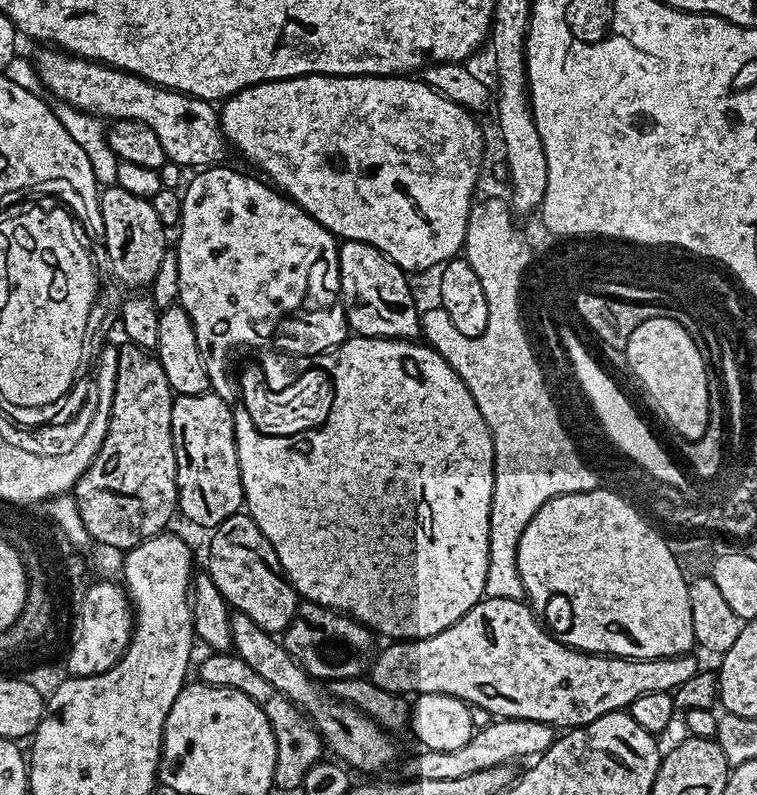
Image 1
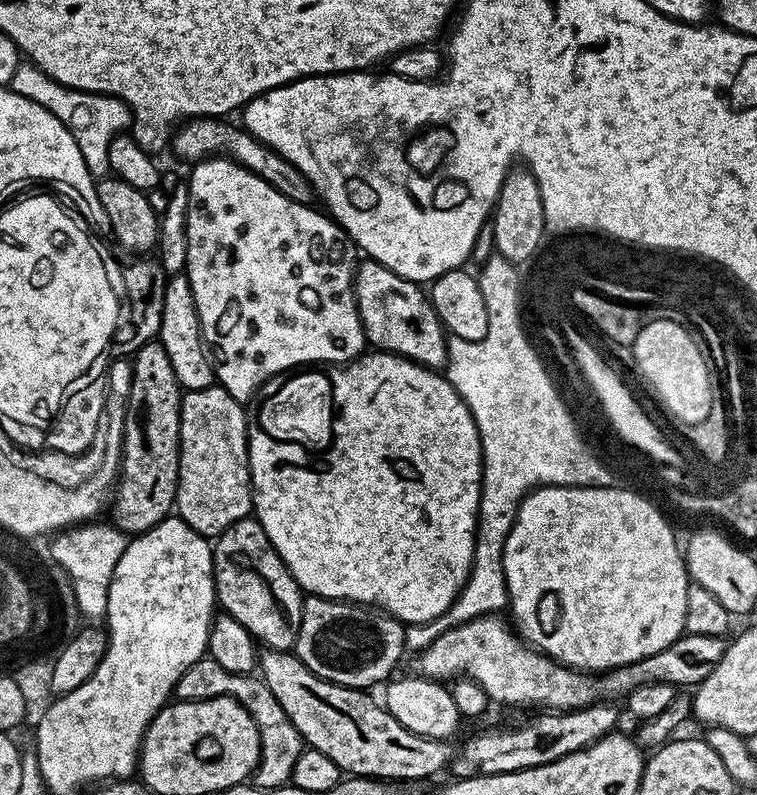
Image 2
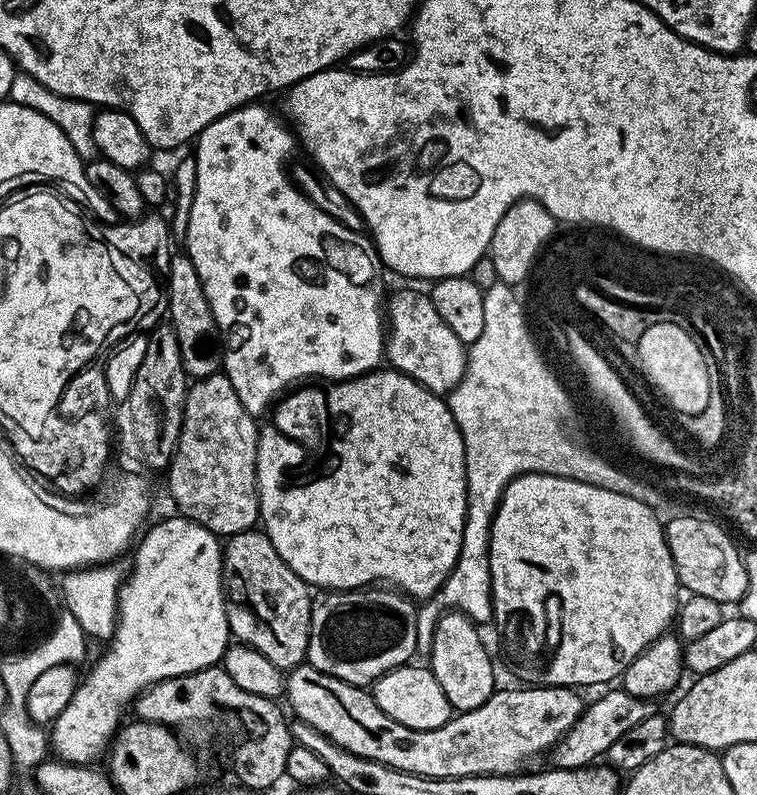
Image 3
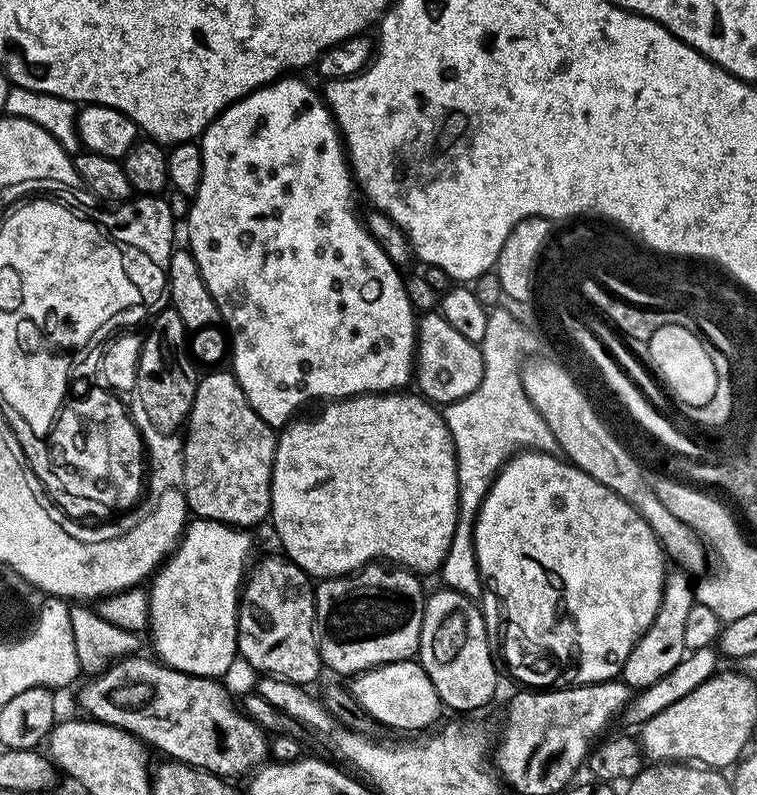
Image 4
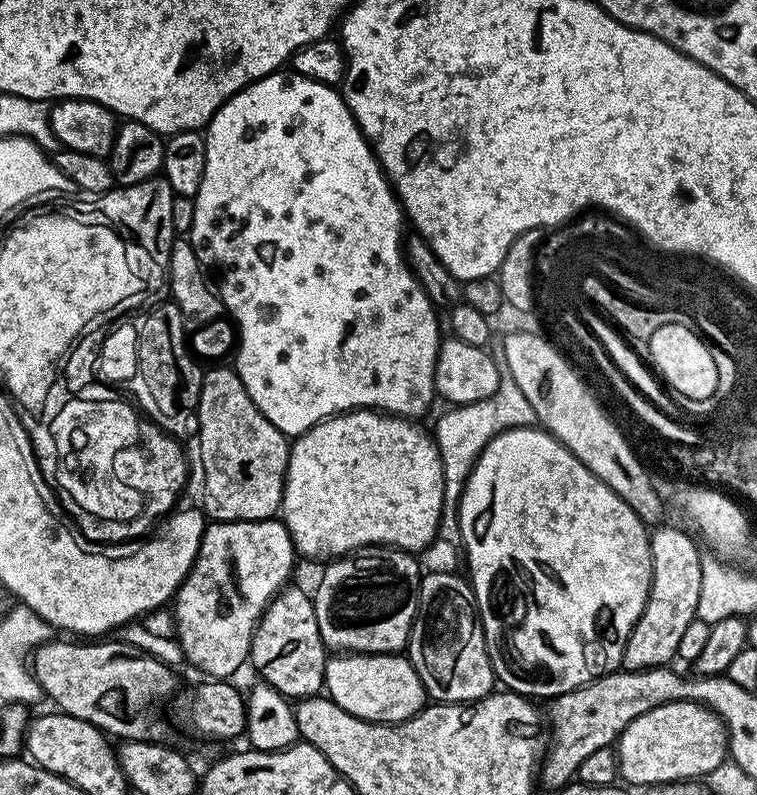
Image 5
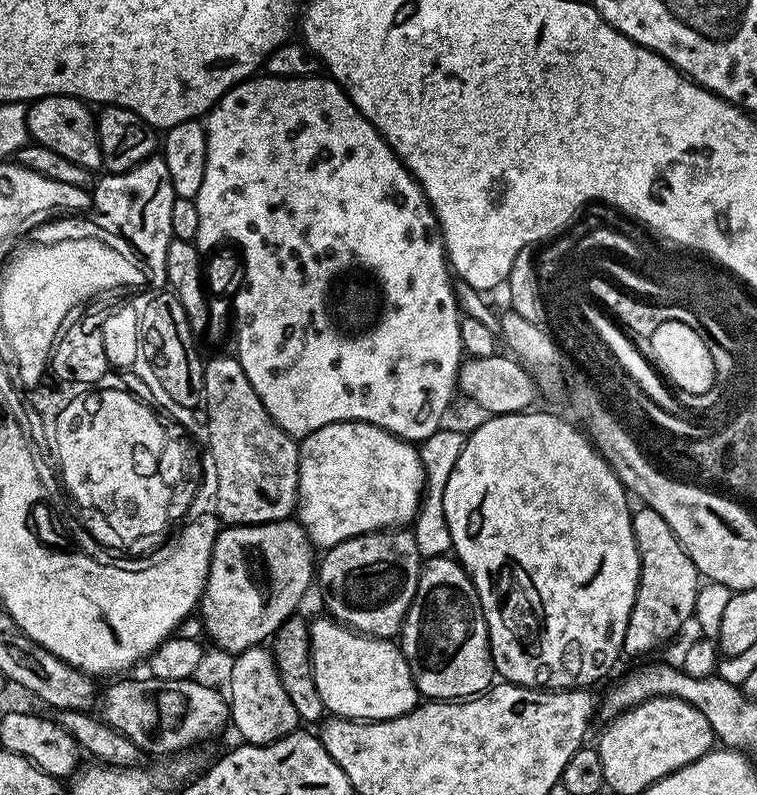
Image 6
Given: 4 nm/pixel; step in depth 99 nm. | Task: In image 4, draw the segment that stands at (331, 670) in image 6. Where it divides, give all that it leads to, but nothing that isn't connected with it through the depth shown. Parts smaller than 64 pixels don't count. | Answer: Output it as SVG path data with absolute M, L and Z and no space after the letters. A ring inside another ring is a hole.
M415 659L399 660L361 672L351 677L350 691L359 702L360 709L377 725L401 728L404 734L415 733L412 732L415 728L431 729L442 713L438 690L434 690L434 682L430 682L426 670Z

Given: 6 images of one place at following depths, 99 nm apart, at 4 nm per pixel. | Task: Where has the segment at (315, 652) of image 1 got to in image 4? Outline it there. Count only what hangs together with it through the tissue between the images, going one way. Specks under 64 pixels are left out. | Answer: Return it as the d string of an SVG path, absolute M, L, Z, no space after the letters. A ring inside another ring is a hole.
M373 562L359 568L356 572L350 572L346 576L330 576L321 579L315 585L316 590L316 645L320 651L320 662L325 669L328 668L332 672L337 672L340 676L351 678L361 672L377 668L383 664L393 664L399 660L411 660L420 651L420 635L422 634L422 618L424 617L424 602L426 599L426 591L420 585L421 577L417 573L412 572L409 568L404 568L401 564L393 564L391 562Z

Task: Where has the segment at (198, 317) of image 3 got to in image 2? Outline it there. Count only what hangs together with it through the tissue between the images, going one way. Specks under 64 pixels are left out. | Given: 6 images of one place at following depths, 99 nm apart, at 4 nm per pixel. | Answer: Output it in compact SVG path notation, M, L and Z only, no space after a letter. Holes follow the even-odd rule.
M187 275L167 277L162 298L162 326L158 339L170 357L170 366L174 366L174 378L178 378L181 389L193 392L213 387L212 361L204 336L200 332L198 306L194 306L194 290L190 290Z

